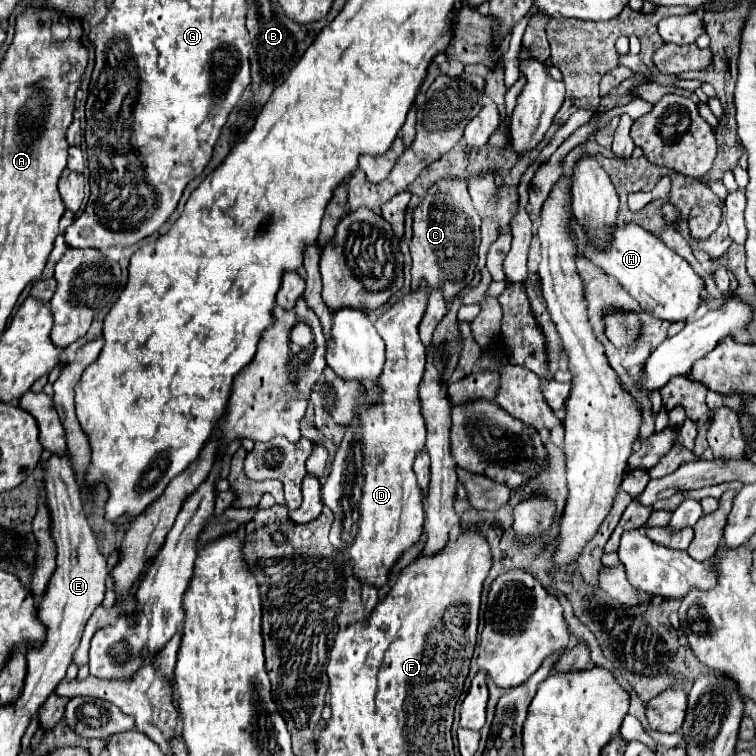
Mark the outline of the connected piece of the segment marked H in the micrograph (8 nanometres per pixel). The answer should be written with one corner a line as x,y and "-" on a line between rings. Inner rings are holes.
634,223
616,227
614,241
608,251
600,251
584,243
584,255
592,259
596,267
602,267
608,275
616,277
648,315
672,323
684,323
700,307
704,291
702,277
694,273
686,259
682,259
678,253
668,249
658,237

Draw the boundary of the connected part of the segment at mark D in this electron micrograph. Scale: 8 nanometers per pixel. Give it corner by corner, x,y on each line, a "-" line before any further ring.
420,289
416,295
408,293
374,323
378,333
382,333
386,341
386,365
382,377
378,379
378,385
382,385
384,393
378,403
370,405
368,409
360,409
354,415
352,423
346,427
346,435
334,457
332,471
322,485
322,503
328,505
334,513
330,543
344,545
344,539
348,539
348,553
354,563
354,577
360,581
360,585
376,585
376,589
384,589
388,585
390,569
398,563
406,549
414,547
420,541
422,535
424,497
422,489
418,487
412,463
416,453
424,449
426,439
426,425
420,415
418,399
418,385
422,381
426,363
426,347
418,337
418,323
426,311
426,301
428,295
424,293
424,289

